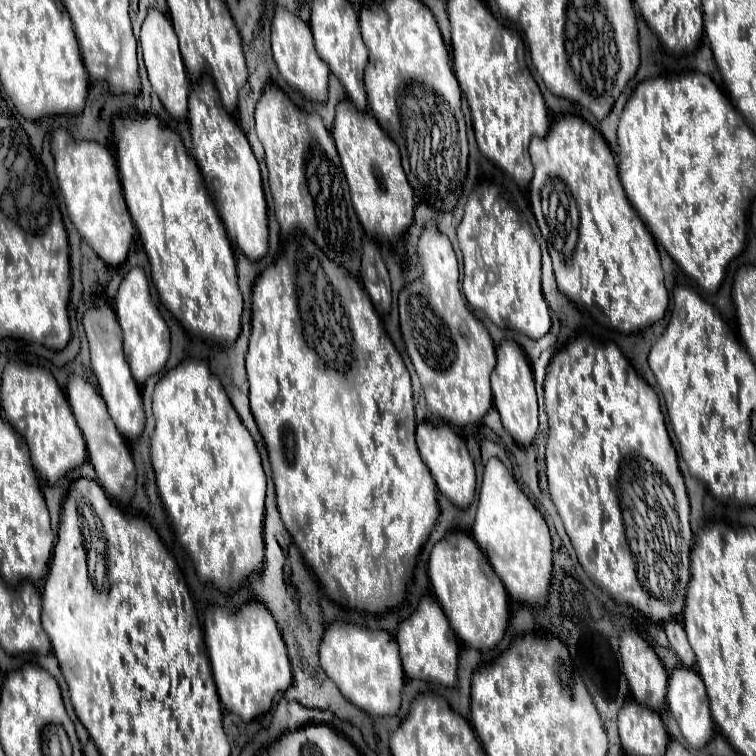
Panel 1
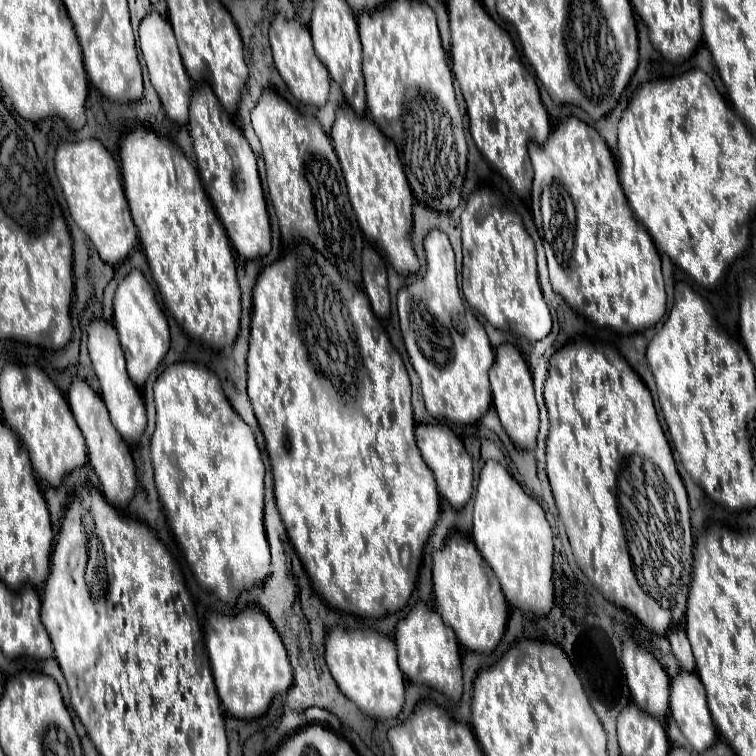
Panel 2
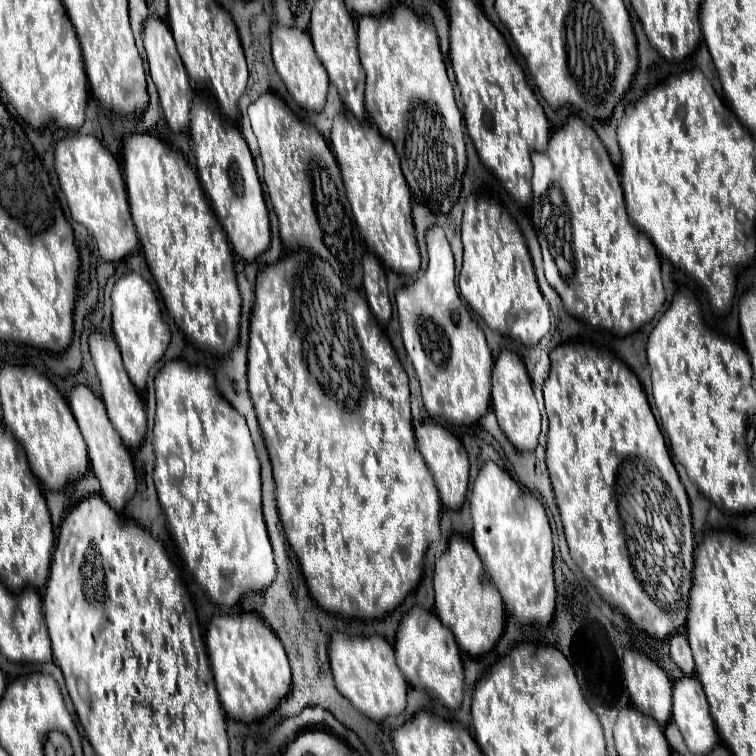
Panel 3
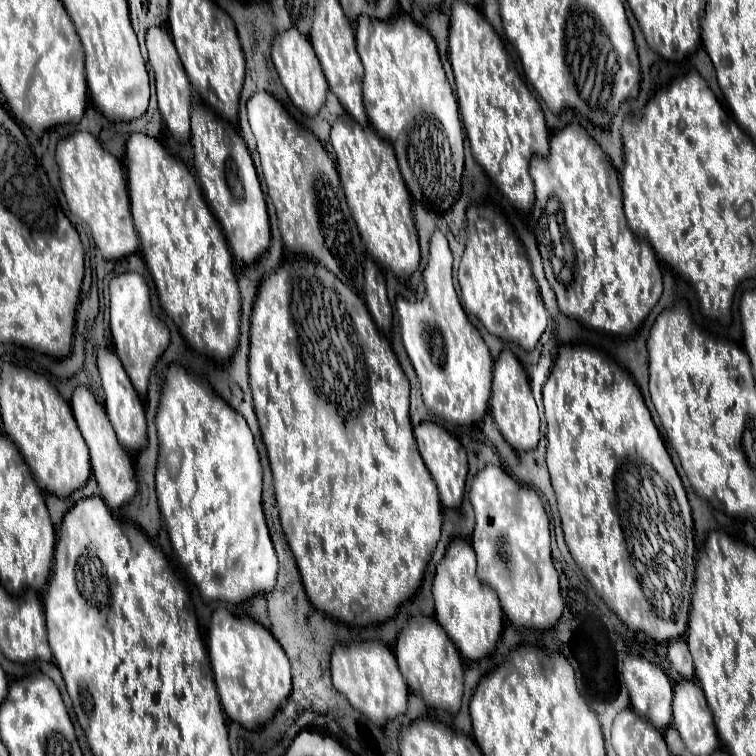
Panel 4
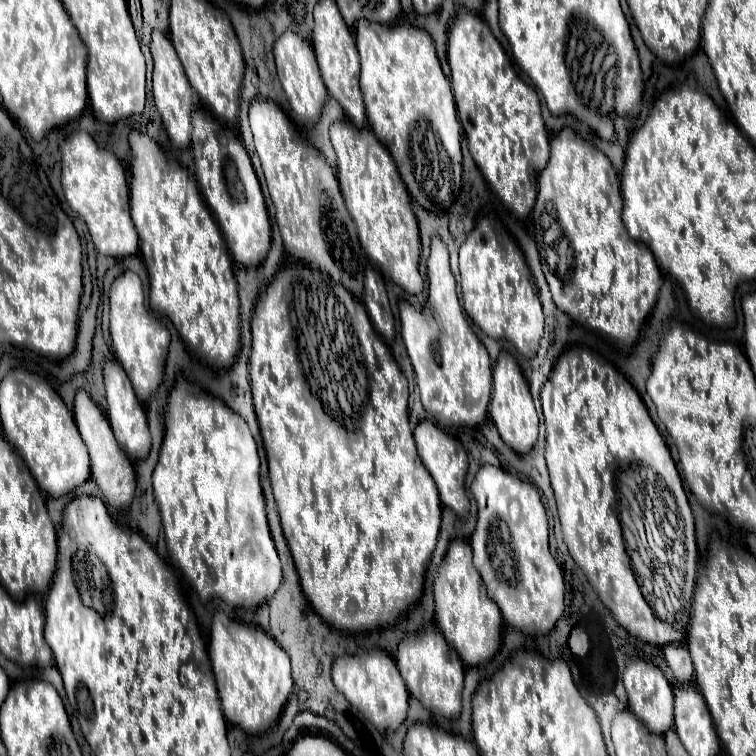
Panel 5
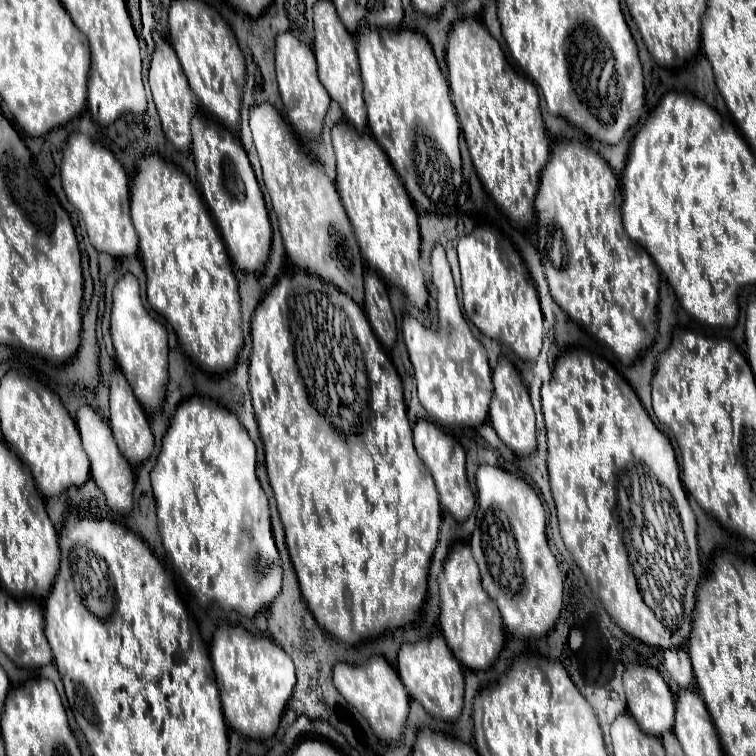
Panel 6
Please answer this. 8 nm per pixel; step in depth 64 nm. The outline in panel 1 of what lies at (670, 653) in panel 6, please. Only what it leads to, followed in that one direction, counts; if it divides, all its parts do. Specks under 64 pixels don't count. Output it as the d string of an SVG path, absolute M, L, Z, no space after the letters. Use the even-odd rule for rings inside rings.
M670 620L670 622L664 624L664 632L666 632L668 640L670 640L670 646L678 654L682 666L692 668L694 666L694 656L692 656L692 648L690 648L690 644L686 640L686 632L684 632L682 624L676 622L676 620Z

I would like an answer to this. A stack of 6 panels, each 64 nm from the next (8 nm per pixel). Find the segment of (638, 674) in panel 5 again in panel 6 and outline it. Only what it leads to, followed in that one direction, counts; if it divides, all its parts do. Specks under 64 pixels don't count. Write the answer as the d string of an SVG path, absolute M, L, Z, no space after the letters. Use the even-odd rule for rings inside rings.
M630 664L624 672L624 690L628 700L628 712L640 724L642 732L648 732L652 736L662 736L664 732L672 730L674 724L674 696L660 676L658 670L642 664Z

